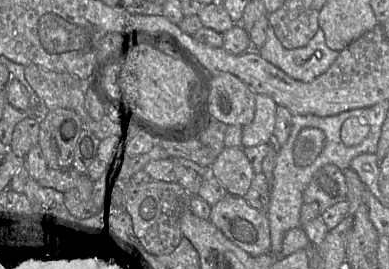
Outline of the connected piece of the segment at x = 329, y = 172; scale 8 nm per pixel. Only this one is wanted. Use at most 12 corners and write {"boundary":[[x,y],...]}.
{"boundary":[[321,167],[303,191],[320,211],[347,200],[344,171]]}

